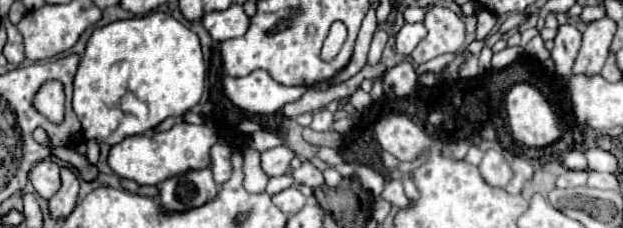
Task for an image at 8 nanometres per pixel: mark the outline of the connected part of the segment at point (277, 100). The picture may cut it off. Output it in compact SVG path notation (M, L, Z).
M256 69L246 77L224 75L222 89L236 107L260 115L276 113L286 103L296 101L300 95L306 93L306 87L302 85L286 87L276 83L264 69Z

